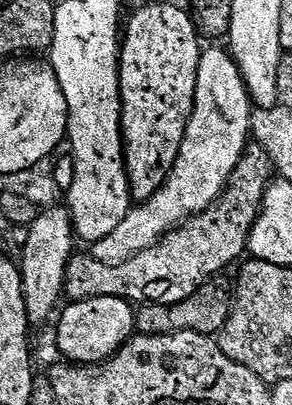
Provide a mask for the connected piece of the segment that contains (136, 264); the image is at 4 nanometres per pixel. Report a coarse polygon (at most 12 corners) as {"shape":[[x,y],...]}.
{"shape":[[259,144],[213,208],[135,259],[67,263],[70,302],[183,303],[246,256],[274,177]]}

